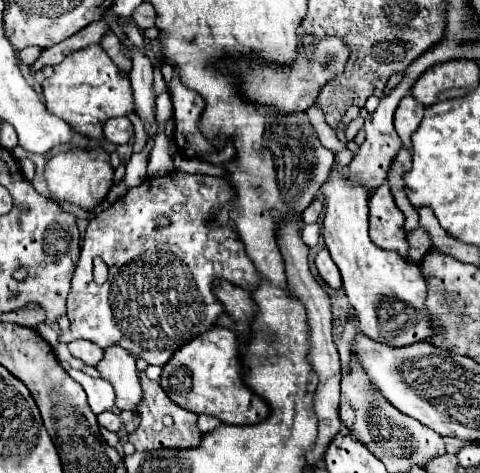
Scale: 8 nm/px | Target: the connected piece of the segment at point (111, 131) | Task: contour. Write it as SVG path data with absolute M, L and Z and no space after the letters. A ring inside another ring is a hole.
M116 117L116 119L108 119L104 123L104 137L114 145L128 143L132 135L134 135L134 127L128 121L128 117Z

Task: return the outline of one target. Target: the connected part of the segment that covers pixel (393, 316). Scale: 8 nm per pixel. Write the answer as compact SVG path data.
M332 167L328 179L320 185L324 195L324 243L342 273L344 293L356 311L360 331L374 341L402 347L430 337L432 327L424 311L426 279L418 265L404 261L396 251L384 251L368 237L368 189L354 185Z

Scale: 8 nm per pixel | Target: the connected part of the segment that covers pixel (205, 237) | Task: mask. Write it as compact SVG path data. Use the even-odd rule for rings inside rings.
M172 171L168 177L148 177L142 185L128 189L128 193L112 207L98 213L88 223L84 235L80 263L72 277L72 291L68 293L70 329L60 333L60 341L70 343L74 339L88 339L102 349L120 345L136 359L164 367L182 345L212 329L218 317L224 313L224 305L212 291L212 283L216 279L224 279L236 285L240 283L242 289L248 291L254 291L260 285L260 273L247 256L246 247L238 233L228 225L212 223L216 211L234 199L236 191L226 177ZM174 205L182 205L182 209L174 211ZM160 213L170 219L170 227L156 231L154 221ZM94 257L100 257L108 265L108 281L104 285L96 285L92 279Z

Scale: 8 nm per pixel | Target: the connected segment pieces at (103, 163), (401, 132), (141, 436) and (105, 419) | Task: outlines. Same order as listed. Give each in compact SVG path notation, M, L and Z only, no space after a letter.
M76 149L76 151L58 153L44 167L44 181L48 185L50 195L54 195L60 201L72 203L84 211L94 209L106 197L108 189L112 187L112 175L114 169L108 163L108 153L102 149L94 151Z
M410 93L400 101L396 113L394 113L394 127L398 131L398 137L402 139L402 145L410 149L410 135L418 129L424 115L424 105L418 103Z
M140 373L140 383L144 391L144 401L138 405L140 415L140 427L130 433L130 443L136 447L136 451L152 451L152 449L192 449L200 445L202 433L198 431L198 415L192 411L186 411L178 407L160 387L160 383L146 377L146 373Z
M104 411L104 413L100 413L100 415L98 415L98 423L100 423L102 427L106 427L108 431L118 431L118 429L122 427L120 417L118 417L116 413L112 413L112 411Z

